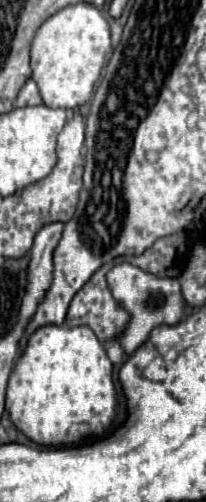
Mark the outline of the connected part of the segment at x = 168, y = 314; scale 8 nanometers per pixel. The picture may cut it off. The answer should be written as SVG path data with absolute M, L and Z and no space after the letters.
M119 263L107 273L107 281L109 281L109 289L111 289L113 299L131 315L125 331L117 337L119 345L123 347L123 351L127 355L131 355L137 347L141 347L141 343L145 343L145 339L149 339L153 327L177 325L181 321L185 301L183 301L181 287L179 287L177 279L147 273L131 263Z

